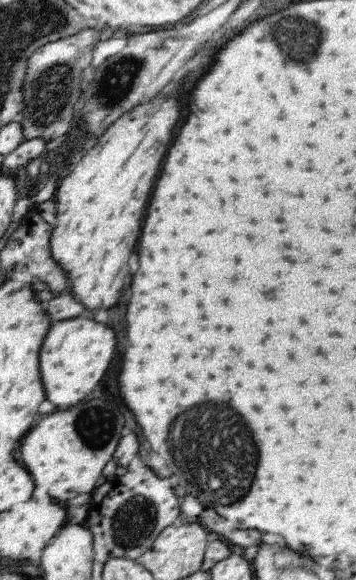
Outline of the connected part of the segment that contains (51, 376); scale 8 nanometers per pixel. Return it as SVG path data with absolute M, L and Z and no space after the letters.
M88 318L56 322L44 338L44 348L40 350L40 374L48 400L56 406L72 406L84 400L110 370L112 360L116 356L116 346L116 332L106 324Z

